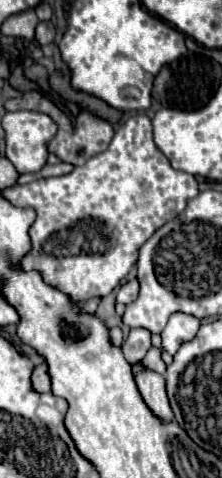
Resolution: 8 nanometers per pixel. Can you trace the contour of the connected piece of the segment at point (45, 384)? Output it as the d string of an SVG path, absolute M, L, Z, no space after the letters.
M41 363L39 367L35 367L35 371L33 371L33 389L37 389L39 393L49 393L51 391L51 377L47 373L47 363Z

